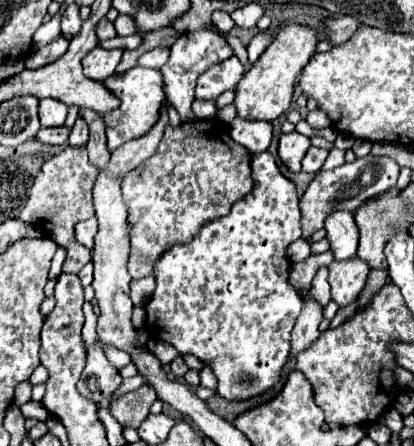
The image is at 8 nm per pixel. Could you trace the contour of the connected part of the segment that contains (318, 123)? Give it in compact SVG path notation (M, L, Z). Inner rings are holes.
M312 110L312 112L306 116L306 122L308 122L312 128L316 128L316 130L320 130L320 128L330 128L330 126L332 126L332 122L328 120L328 114L322 112L322 110Z

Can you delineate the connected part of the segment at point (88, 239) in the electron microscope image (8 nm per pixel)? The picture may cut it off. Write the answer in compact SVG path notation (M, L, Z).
M88 218L88 220L80 222L80 224L76 224L76 240L78 240L82 246L86 246L88 250L94 248L94 234L96 234L96 228L98 228L96 218Z

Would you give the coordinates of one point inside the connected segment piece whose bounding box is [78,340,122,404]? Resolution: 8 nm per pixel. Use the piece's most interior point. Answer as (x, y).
(100, 379)

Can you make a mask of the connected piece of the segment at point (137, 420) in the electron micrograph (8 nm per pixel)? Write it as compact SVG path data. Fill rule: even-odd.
M144 384L134 392L126 392L108 404L110 414L124 426L124 428L138 428L146 416L150 414L150 406L156 400L156 392L152 386Z

